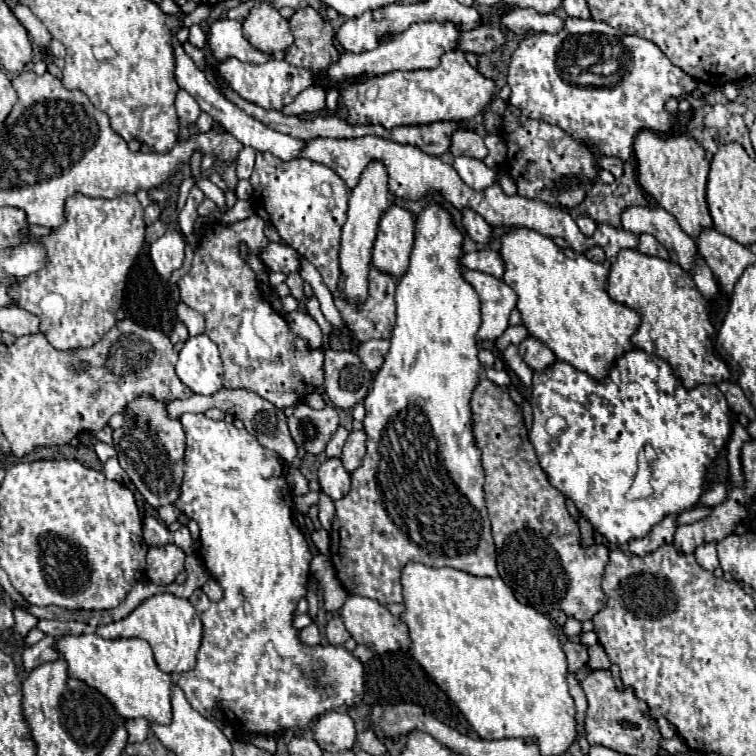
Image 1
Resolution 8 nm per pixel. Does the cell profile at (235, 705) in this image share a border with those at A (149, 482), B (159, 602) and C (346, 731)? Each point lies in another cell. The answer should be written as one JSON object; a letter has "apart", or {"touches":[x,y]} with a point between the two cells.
{"A":{"touches":[183,459]},"B":{"touches":[200,640]},"C":{"touches":[322,715]}}

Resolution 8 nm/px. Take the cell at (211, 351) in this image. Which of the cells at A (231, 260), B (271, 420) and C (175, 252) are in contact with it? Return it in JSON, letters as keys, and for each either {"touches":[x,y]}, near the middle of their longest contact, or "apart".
{"A":{"touches":[219,356]},"B":{"touches":[209,394]},"C":"apart"}

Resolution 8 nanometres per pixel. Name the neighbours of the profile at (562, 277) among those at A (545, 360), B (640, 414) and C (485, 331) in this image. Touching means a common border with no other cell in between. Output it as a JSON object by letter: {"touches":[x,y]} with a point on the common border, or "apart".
{"A":{"touches":[545,345]},"B":{"touches":[588,373]},"C":{"touches":[513,290]}}

